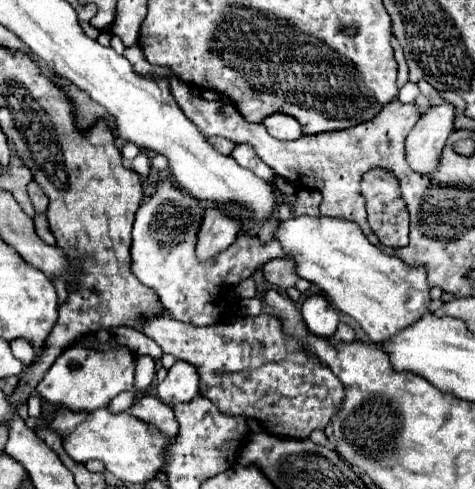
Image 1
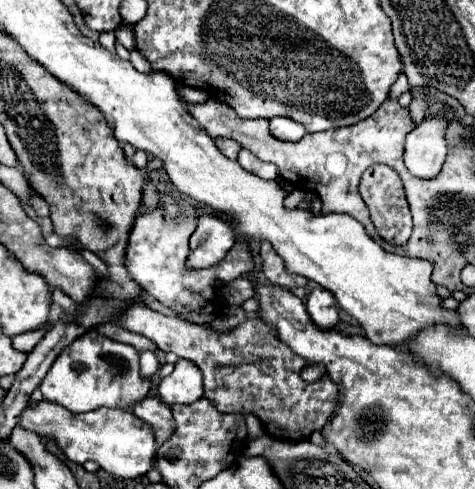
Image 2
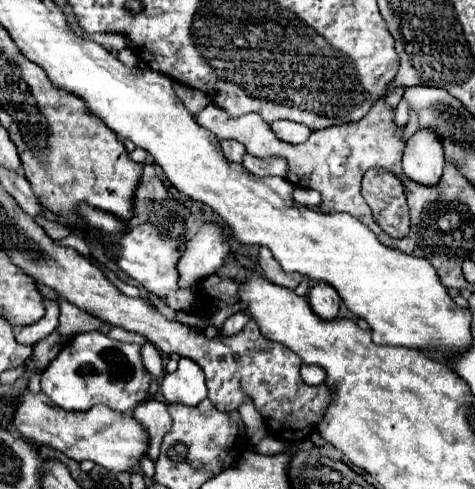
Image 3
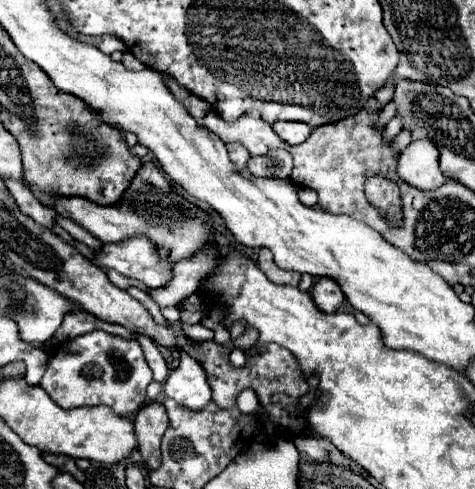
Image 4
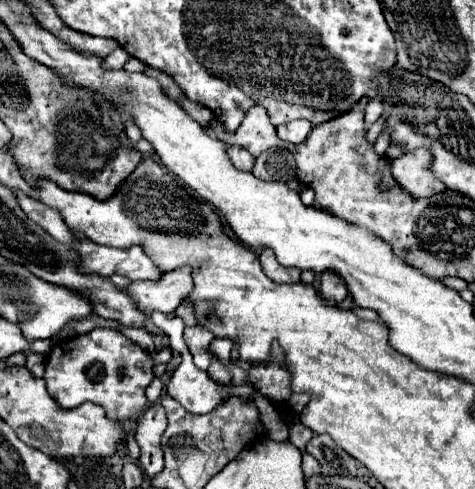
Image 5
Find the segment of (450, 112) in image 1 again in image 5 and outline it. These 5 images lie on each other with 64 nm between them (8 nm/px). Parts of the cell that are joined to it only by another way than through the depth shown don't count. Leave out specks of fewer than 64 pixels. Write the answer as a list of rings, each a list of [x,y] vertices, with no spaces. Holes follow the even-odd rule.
[[[418,148],[414,152],[408,152],[392,162],[392,174],[396,182],[404,190],[408,190],[410,196],[416,198],[428,198],[444,192],[444,182],[440,182],[432,172],[432,154],[428,148]]]

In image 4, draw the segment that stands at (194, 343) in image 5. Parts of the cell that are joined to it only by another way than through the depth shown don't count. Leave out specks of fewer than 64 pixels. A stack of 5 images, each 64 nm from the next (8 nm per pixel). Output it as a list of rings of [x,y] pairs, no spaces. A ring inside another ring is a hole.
[[[182,324],[182,330],[184,330],[184,334],[186,334],[190,340],[194,340],[194,342],[214,338],[214,332],[208,330],[208,328],[204,328],[202,324],[192,324],[192,326],[190,326],[190,324]]]

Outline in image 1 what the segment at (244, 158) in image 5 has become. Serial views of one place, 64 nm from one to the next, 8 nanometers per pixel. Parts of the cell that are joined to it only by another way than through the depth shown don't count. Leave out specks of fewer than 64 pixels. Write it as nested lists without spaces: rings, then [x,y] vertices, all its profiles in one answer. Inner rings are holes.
[[[212,136],[212,138],[208,138],[208,144],[210,144],[216,152],[220,152],[220,154],[224,154],[224,156],[230,156],[230,152],[232,152],[232,148],[234,148],[234,142],[232,142],[232,140],[224,140],[222,136]]]

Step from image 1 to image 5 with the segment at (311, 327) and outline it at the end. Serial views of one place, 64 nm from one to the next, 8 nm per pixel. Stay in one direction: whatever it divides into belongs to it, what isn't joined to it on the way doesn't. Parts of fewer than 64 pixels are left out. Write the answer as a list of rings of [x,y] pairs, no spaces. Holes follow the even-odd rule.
[[[324,272],[320,278],[318,294],[322,296],[324,302],[328,302],[328,306],[338,306],[348,296],[348,290],[344,288],[340,276],[336,276],[334,272]]]

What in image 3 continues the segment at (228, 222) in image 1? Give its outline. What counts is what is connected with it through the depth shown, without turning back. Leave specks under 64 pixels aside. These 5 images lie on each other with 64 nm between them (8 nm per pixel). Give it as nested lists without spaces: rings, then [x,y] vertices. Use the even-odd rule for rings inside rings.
[[[204,222],[202,228],[188,238],[186,250],[178,264],[180,286],[192,286],[202,276],[214,274],[230,252],[224,230],[216,222]]]

